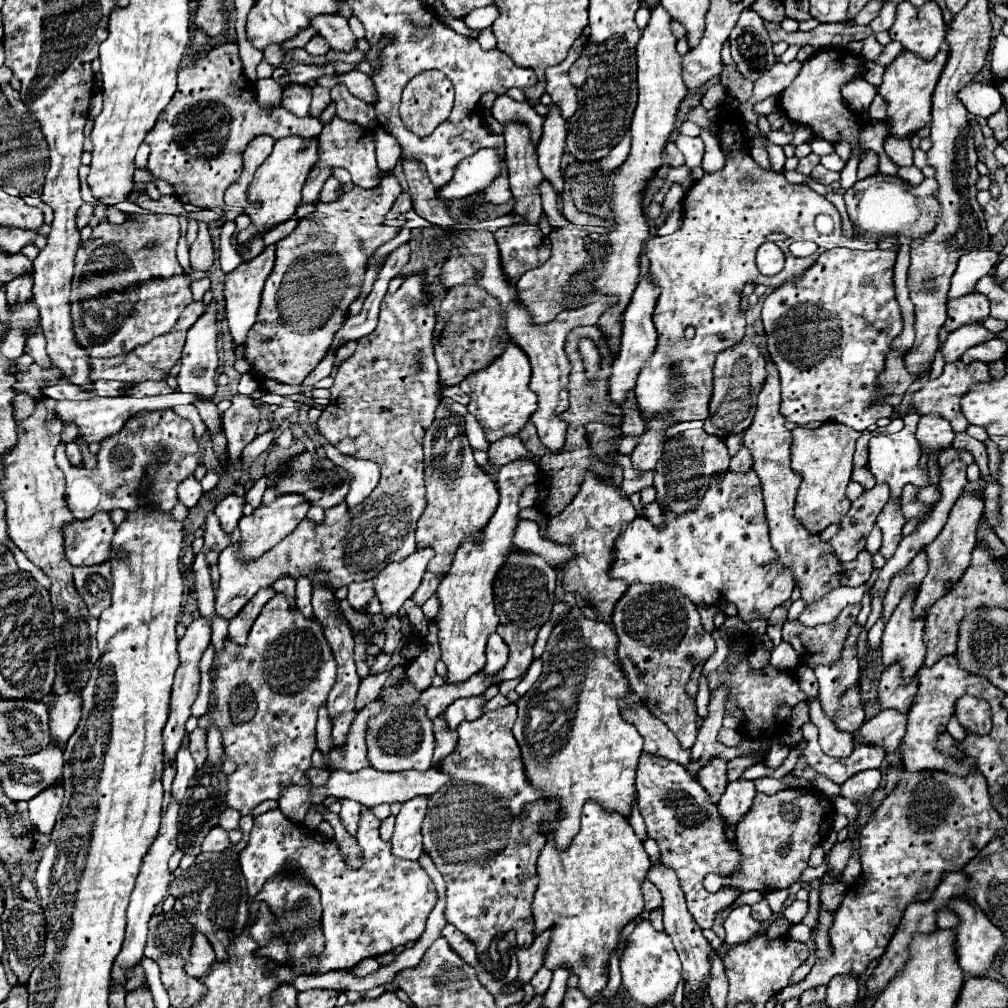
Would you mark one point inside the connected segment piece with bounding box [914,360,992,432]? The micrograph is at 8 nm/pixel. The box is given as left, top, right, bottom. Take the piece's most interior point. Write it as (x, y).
(943, 395)

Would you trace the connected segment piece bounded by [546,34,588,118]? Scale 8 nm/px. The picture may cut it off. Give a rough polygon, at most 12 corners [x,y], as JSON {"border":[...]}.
{"border":[[582,34],[564,62],[546,70],[546,92],[564,118],[576,112],[568,80],[588,38]]}

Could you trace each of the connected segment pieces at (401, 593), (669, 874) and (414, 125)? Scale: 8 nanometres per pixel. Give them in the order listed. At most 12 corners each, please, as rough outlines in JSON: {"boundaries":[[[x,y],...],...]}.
{"boundaries":[[[416,550],[372,582],[382,612],[398,612],[422,582],[434,550]],[[674,870],[648,880],[664,898],[664,928],[682,958],[690,1002],[706,990],[712,946],[688,912]],[[418,74],[402,94],[408,130],[428,136],[454,106],[452,82]]]}

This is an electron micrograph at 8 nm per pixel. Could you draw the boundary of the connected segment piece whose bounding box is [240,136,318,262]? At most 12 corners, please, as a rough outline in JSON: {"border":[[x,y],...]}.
{"border":[[278,140],[248,188],[244,214],[256,234],[240,244],[244,262],[264,234],[290,220],[318,162],[318,140]]}

